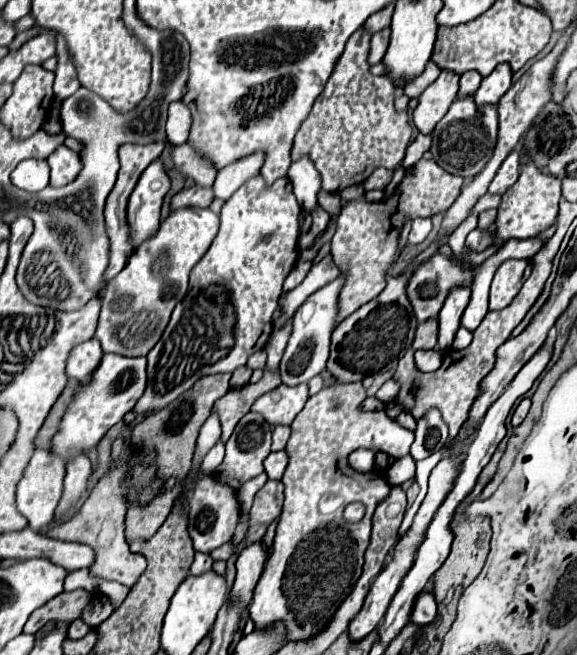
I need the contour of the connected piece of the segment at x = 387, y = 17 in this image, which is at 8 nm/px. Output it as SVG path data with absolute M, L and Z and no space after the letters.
M394 3L386 5L386 9L380 9L378 13L374 13L374 17L370 17L370 21L366 23L366 29L370 29L370 33L376 33L384 27L390 27L392 13L394 13Z

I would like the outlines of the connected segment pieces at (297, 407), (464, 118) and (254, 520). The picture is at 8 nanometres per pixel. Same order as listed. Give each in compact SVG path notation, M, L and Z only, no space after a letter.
M302 383L298 387L280 385L270 393L262 395L254 401L252 411L260 413L270 425L290 425L294 417L302 411L308 399L308 385Z
M454 101L446 113L446 117L436 125L434 133L432 133L432 157L434 161L448 173L452 175L460 175L464 179L472 179L476 173L480 173L480 169L486 165L486 161L490 159L490 153L494 151L494 141L496 141L496 135L498 135L498 113L496 113L496 107L482 107L478 109L478 105L470 101Z
M268 479L266 485L256 493L254 505L250 509L250 523L258 525L270 525L274 519L278 519L284 503L284 485L282 481Z

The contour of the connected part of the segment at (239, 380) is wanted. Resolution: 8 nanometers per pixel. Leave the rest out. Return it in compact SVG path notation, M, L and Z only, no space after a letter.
M242 367L242 369L236 369L236 371L232 373L230 385L234 385L234 387L244 387L244 385L250 381L250 375L252 375L252 369L250 369L250 367Z

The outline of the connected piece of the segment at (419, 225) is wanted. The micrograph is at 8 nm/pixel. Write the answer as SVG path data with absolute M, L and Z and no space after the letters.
M420 217L414 219L414 221L412 221L412 229L410 229L410 233L408 233L408 243L410 243L410 245L422 243L422 241L428 237L430 229L432 229L432 221L430 221L430 219L420 219Z

